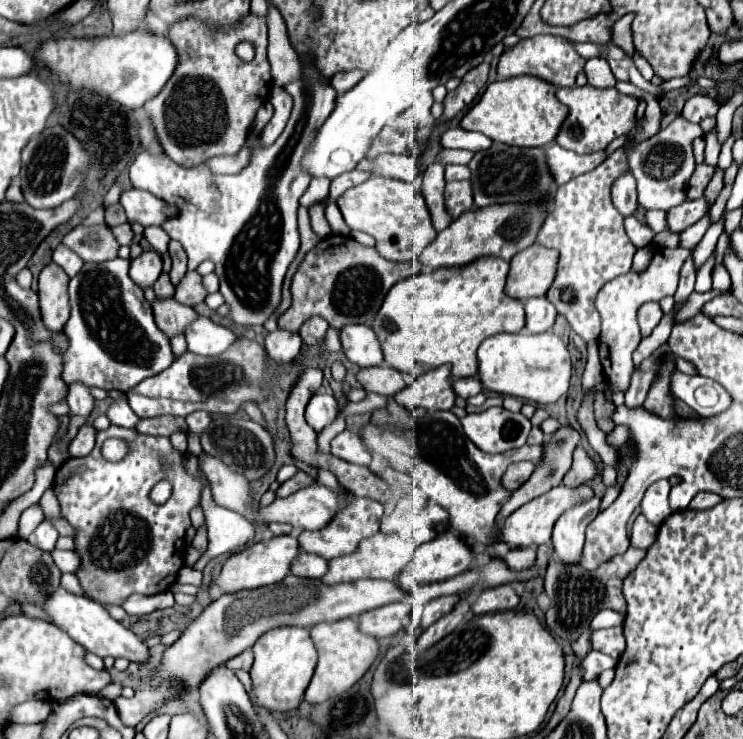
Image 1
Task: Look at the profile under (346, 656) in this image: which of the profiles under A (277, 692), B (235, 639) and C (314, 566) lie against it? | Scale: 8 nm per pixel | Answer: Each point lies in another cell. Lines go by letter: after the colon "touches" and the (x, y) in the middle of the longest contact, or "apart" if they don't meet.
A: touches (316, 663)
B: touches (333, 620)
C: apart

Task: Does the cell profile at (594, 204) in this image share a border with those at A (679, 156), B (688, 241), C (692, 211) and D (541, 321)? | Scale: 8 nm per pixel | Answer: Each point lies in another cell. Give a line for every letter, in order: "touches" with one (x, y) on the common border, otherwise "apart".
A: touches (626, 159)
B: apart
C: apart
D: touches (552, 304)

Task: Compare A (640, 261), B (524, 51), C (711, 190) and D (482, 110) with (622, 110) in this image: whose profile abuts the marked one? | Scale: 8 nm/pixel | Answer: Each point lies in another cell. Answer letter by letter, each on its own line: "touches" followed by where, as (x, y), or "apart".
A: apart
B: touches (566, 86)
C: apart
D: touches (568, 112)

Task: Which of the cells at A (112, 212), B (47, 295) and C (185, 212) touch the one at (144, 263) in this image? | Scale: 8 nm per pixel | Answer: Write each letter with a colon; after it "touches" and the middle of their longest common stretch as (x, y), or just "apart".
A: apart
B: apart
C: apart

